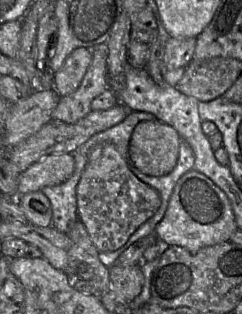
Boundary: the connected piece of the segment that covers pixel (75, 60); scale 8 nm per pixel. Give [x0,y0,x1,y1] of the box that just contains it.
[54,47,92,97]

